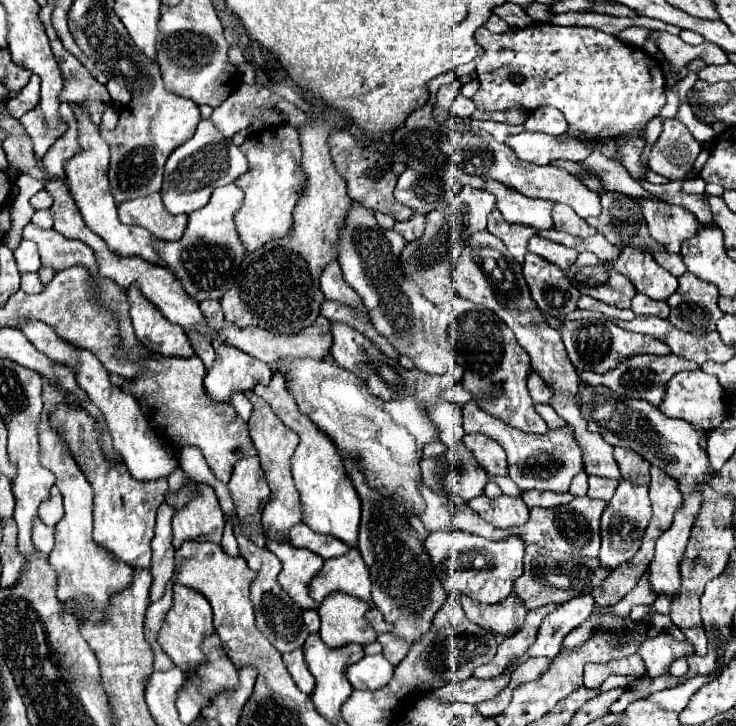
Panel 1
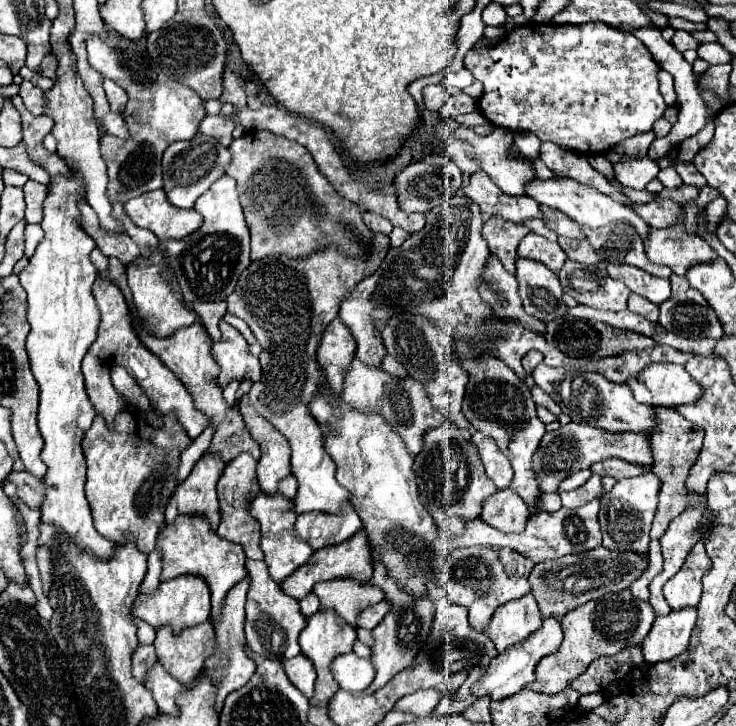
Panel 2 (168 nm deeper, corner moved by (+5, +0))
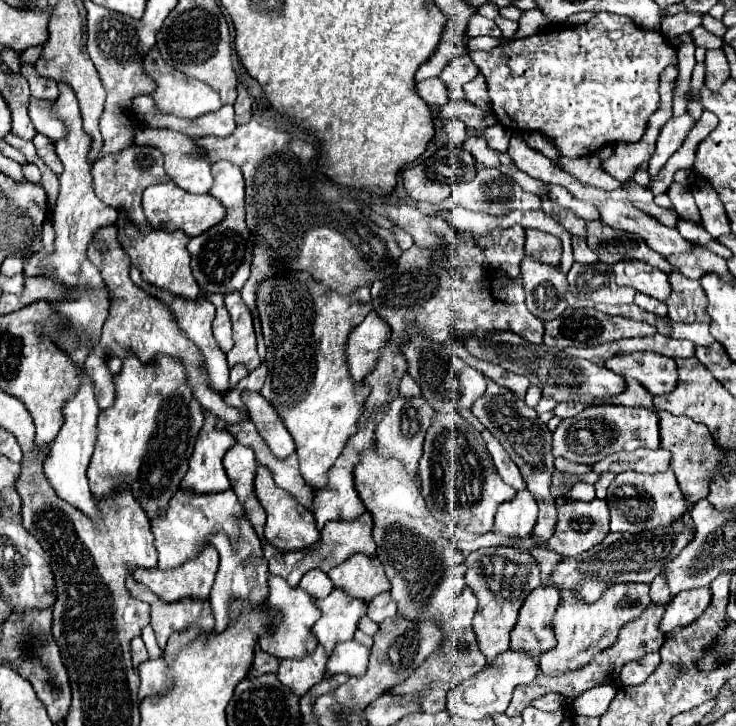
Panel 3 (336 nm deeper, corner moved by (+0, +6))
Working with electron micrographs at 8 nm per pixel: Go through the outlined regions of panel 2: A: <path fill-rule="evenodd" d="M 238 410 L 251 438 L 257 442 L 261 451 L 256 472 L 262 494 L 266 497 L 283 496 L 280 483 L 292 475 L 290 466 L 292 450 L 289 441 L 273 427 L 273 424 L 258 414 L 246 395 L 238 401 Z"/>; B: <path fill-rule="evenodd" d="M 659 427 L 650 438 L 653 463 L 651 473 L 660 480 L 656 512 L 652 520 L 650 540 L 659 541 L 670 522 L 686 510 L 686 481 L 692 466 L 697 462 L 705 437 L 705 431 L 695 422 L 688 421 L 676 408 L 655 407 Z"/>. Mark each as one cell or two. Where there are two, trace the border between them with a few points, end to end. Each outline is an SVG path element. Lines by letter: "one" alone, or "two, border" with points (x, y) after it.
A: one
B: one

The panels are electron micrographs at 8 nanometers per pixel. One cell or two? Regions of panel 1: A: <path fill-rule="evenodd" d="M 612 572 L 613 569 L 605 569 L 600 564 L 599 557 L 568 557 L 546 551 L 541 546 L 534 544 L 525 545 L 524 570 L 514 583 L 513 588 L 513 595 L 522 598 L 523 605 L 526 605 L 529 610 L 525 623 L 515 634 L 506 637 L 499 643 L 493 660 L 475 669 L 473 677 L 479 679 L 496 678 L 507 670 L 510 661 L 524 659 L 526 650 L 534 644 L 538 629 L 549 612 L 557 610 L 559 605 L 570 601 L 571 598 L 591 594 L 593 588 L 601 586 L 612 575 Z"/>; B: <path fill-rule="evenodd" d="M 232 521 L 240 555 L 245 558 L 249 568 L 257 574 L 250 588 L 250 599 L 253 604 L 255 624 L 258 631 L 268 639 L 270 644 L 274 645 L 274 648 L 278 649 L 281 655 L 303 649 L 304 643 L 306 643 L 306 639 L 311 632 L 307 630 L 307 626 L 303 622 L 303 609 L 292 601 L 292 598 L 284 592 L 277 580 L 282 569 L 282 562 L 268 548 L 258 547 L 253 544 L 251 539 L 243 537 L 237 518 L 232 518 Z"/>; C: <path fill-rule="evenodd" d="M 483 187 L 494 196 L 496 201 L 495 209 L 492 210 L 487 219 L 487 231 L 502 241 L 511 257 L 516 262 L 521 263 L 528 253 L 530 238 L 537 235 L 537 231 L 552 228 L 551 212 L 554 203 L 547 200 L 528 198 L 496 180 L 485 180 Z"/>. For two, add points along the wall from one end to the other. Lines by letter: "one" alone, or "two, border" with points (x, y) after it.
A: two, border (558, 605), (544, 605), (529, 611)
B: one
C: two, border (495, 209), (507, 221), (530, 225), (537, 230)

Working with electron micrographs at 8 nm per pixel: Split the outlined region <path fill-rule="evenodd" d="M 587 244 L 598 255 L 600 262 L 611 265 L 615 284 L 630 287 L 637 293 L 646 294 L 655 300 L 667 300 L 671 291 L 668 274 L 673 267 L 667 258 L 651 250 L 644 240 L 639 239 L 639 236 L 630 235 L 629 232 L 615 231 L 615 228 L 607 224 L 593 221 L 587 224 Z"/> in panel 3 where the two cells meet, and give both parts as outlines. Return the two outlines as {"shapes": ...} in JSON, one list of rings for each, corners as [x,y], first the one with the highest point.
{"shapes":[[[[593,221],[587,224],[587,244],[604,264],[614,265],[626,260],[639,260],[655,266],[665,274],[673,270],[668,259],[651,250],[639,236],[615,231],[615,228],[602,222]]],[[[626,260],[611,265],[611,268],[618,286],[630,287],[655,300],[667,300],[671,291],[669,276],[655,266],[639,260]]]]}

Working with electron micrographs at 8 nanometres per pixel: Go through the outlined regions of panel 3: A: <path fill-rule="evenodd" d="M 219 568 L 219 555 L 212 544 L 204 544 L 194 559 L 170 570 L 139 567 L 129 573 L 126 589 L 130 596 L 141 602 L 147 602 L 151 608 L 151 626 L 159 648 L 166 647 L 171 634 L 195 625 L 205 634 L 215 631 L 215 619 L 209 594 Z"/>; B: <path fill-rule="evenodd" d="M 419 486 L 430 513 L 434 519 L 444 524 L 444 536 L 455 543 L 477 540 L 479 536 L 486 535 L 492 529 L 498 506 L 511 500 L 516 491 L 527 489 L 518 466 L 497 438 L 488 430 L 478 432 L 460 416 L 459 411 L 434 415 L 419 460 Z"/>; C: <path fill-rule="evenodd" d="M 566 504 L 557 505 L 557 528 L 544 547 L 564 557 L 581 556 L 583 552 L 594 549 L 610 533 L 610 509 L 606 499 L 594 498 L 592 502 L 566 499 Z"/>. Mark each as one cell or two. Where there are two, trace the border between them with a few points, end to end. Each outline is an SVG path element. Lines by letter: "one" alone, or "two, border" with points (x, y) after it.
A: two, border (133, 573), (140, 583), (166, 601), (182, 598), (208, 599)
B: two, border (481, 432), (481, 437), (494, 469), (501, 479), (515, 491)
C: one

